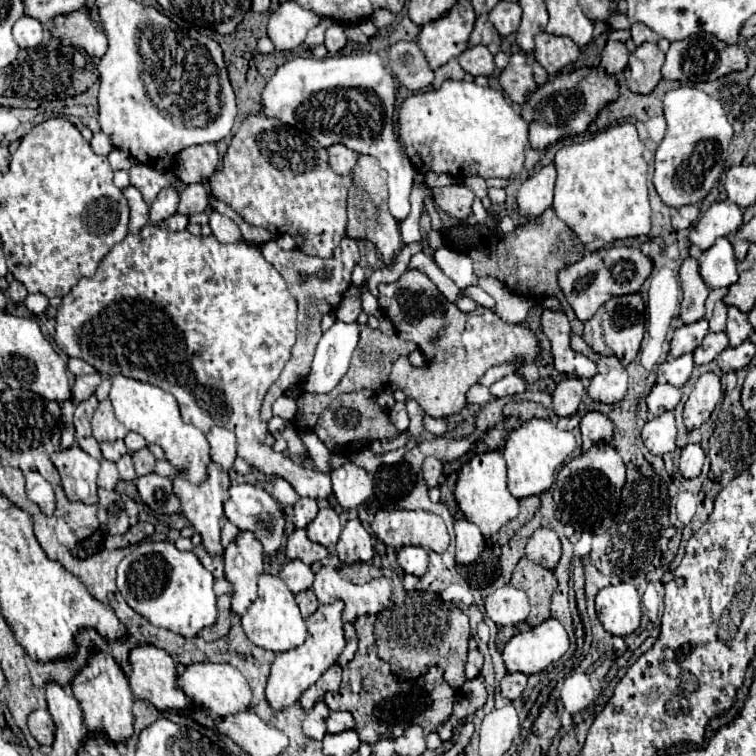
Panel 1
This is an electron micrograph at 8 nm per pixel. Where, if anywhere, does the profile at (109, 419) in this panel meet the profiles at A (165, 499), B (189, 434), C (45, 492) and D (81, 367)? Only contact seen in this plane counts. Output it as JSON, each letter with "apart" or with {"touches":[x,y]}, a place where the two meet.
{"A":"apart","B":{"touches":[116,415]},"C":"apart","D":"apart"}

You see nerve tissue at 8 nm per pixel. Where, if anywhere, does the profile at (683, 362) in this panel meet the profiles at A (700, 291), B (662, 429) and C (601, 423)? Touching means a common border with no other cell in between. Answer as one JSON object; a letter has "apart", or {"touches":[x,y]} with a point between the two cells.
{"A":"apart","B":"apart","C":"apart"}

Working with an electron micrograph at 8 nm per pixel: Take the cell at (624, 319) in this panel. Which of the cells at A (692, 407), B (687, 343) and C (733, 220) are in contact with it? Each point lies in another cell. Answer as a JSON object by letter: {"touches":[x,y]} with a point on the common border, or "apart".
{"A":"apart","B":"apart","C":"apart"}

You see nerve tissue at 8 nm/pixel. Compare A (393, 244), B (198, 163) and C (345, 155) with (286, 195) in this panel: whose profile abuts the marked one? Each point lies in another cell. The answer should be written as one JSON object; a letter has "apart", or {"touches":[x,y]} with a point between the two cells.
{"A":{"touches":[346,206]},"B":{"touches":[216,171]},"C":{"touches":[332,168]}}

